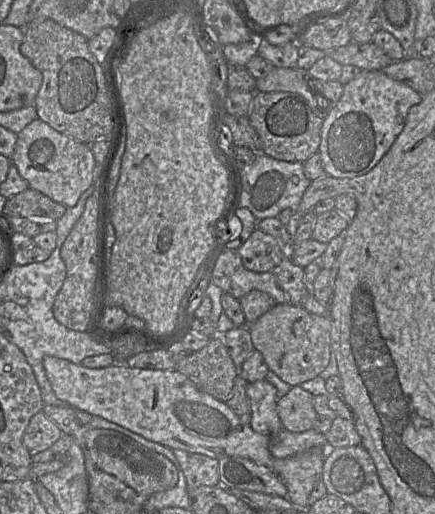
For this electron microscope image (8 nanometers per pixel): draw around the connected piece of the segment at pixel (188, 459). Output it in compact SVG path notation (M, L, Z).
M171 449L185 476L188 492L200 486L220 486L219 462L198 453Z

